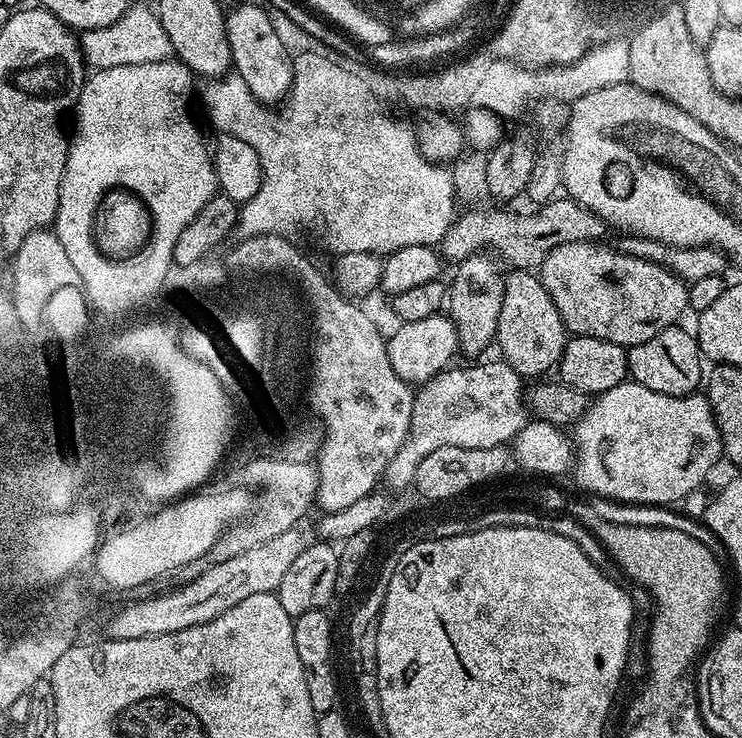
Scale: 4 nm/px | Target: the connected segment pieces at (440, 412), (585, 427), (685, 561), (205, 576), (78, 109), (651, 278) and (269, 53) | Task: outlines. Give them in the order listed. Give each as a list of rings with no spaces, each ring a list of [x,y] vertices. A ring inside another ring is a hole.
[[[503,359],[488,360],[473,368],[449,367],[415,393],[412,402],[412,425],[408,437],[388,464],[387,479],[411,485],[416,471],[426,458],[442,446],[463,448],[498,448],[515,441],[516,435],[530,422],[526,407],[526,388],[521,376]]]
[[[625,382],[614,386],[614,390],[600,393],[576,420],[572,430],[570,439],[578,457],[574,464],[577,482],[597,497],[630,504],[675,505],[704,484],[708,471],[722,456],[720,430],[707,395],[667,396],[646,390],[646,386],[635,382]]]
[[[588,506],[575,509],[574,515],[593,532],[598,542],[604,544],[604,549],[614,564],[616,560],[617,566],[630,579],[637,580],[635,583],[652,595],[654,611],[650,616],[652,629],[648,632],[648,685],[645,686],[644,693],[635,697],[636,716],[640,716],[640,712],[648,712],[648,708],[656,704],[656,696],[664,696],[664,692],[672,688],[672,680],[680,676],[680,668],[688,664],[688,656],[692,656],[692,652],[703,653],[709,647],[713,639],[712,627],[715,626],[716,615],[720,612],[720,599],[724,596],[724,572],[719,564],[721,561],[702,542],[681,530],[615,525],[614,522],[604,521],[596,516]]]
[[[300,530],[285,532],[275,542],[263,543],[249,547],[243,551],[231,553],[226,560],[212,564],[201,576],[193,578],[189,584],[168,592],[165,596],[152,596],[113,614],[107,635],[114,640],[133,640],[158,634],[170,634],[178,630],[186,630],[190,626],[198,626],[218,618],[226,610],[230,610],[238,602],[250,598],[250,594],[266,594],[279,589],[282,578],[286,578],[286,570],[298,558],[298,554],[306,547],[306,539]]]
[[[175,58],[166,60],[155,60],[149,64],[139,64],[138,66],[110,66],[109,68],[95,69],[85,79],[84,89],[80,92],[80,99],[74,105],[74,113],[76,112],[76,133],[70,136],[68,140],[68,157],[66,158],[64,173],[60,176],[60,197],[58,198],[58,210],[56,211],[56,219],[54,221],[54,231],[58,238],[58,242],[62,244],[66,255],[70,258],[71,265],[78,270],[81,279],[81,288],[84,295],[87,296],[87,301],[93,309],[96,308],[100,312],[128,312],[132,307],[143,305],[150,287],[155,287],[156,280],[160,280],[162,275],[161,268],[164,265],[165,251],[169,248],[170,242],[173,242],[181,237],[182,230],[186,230],[186,226],[190,226],[190,222],[194,222],[194,218],[202,210],[202,206],[206,206],[206,202],[210,202],[210,198],[217,195],[218,185],[216,183],[216,170],[214,167],[213,157],[210,155],[210,148],[204,145],[204,136],[200,133],[198,125],[192,121],[192,112],[188,109],[188,103],[192,100],[192,80],[194,81],[193,73],[188,71],[185,64],[181,64]],[[113,190],[123,190],[138,196],[143,201],[145,207],[151,213],[151,235],[149,244],[146,248],[148,252],[148,272],[144,272],[144,268],[140,264],[132,264],[127,259],[109,259],[104,256],[96,247],[94,239],[94,217],[100,201],[108,192]]]
[[[586,240],[563,244],[550,250],[550,254],[538,266],[539,278],[550,298],[554,298],[554,306],[558,306],[558,312],[562,314],[569,333],[602,338],[629,349],[681,323],[680,315],[689,311],[688,284],[685,281],[654,262],[627,256],[615,247],[602,247],[601,243]]]
[[[240,4],[233,12],[227,13],[226,30],[235,75],[246,82],[250,94],[254,94],[254,98],[258,98],[261,104],[279,105],[292,90],[292,60],[282,50],[269,13],[256,4]]]

